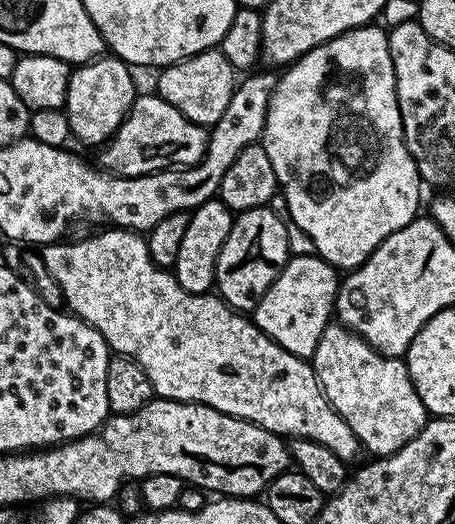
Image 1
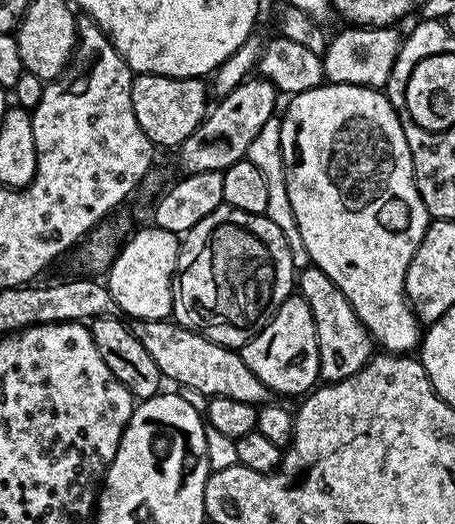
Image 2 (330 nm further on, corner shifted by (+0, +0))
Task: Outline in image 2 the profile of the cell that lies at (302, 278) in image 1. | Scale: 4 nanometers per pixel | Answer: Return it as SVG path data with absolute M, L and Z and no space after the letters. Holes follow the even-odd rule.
M299 294L287 296L282 306L278 306L274 318L270 318L268 325L239 349L239 354L273 393L300 398L313 391L320 380L320 363L314 314L310 314L308 303Z

